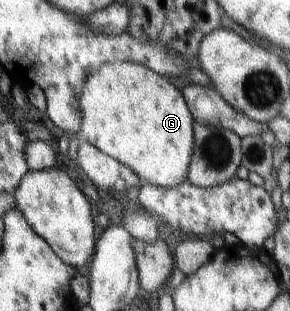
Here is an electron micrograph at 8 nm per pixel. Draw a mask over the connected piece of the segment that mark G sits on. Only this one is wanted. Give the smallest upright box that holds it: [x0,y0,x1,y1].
[79,62,196,190]

